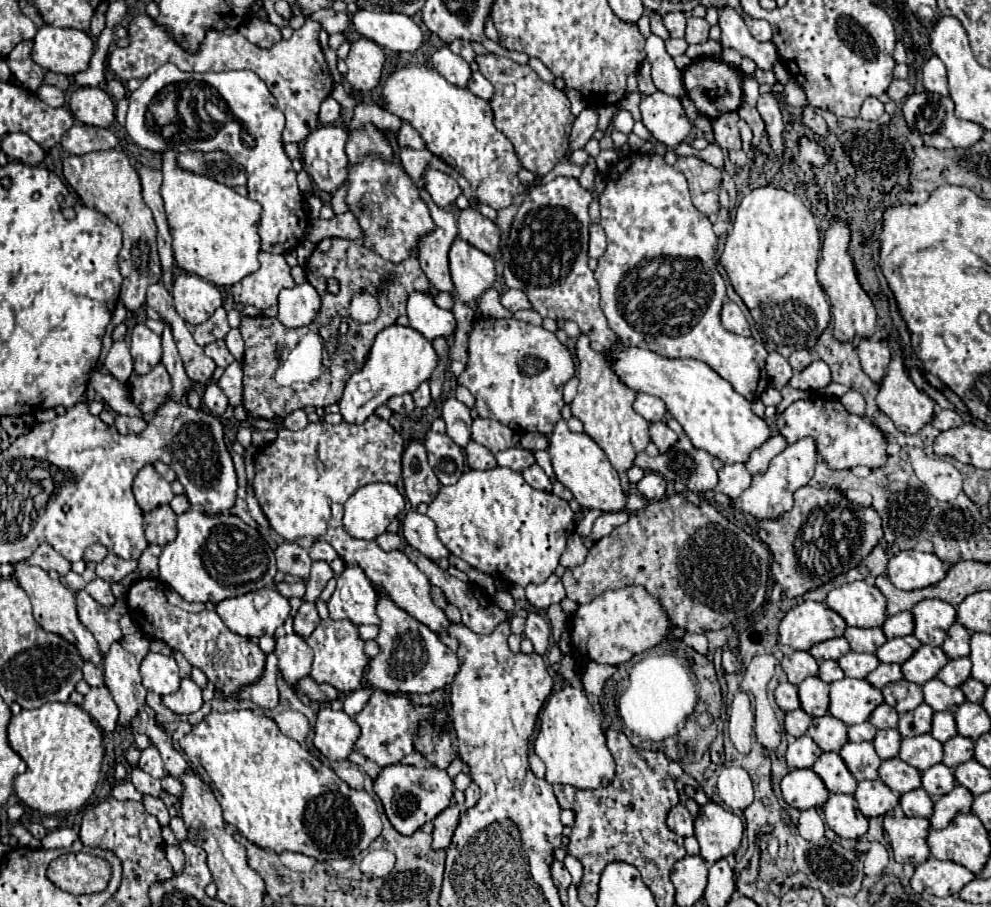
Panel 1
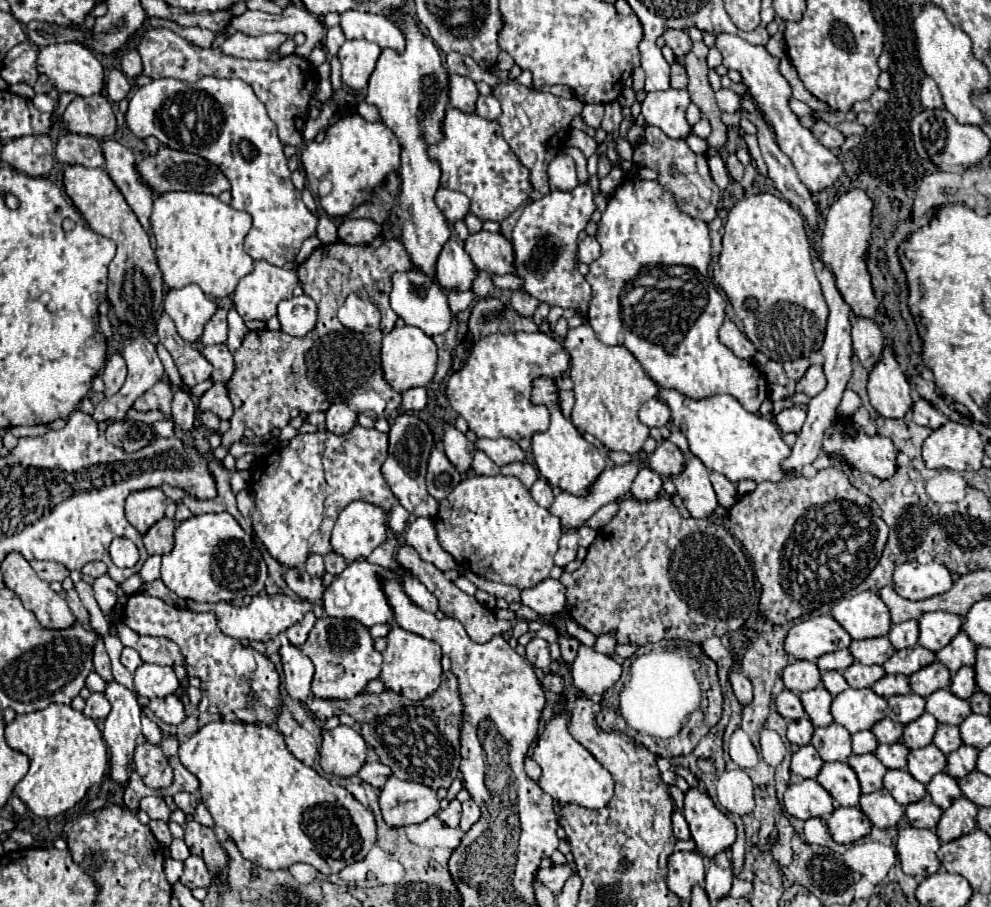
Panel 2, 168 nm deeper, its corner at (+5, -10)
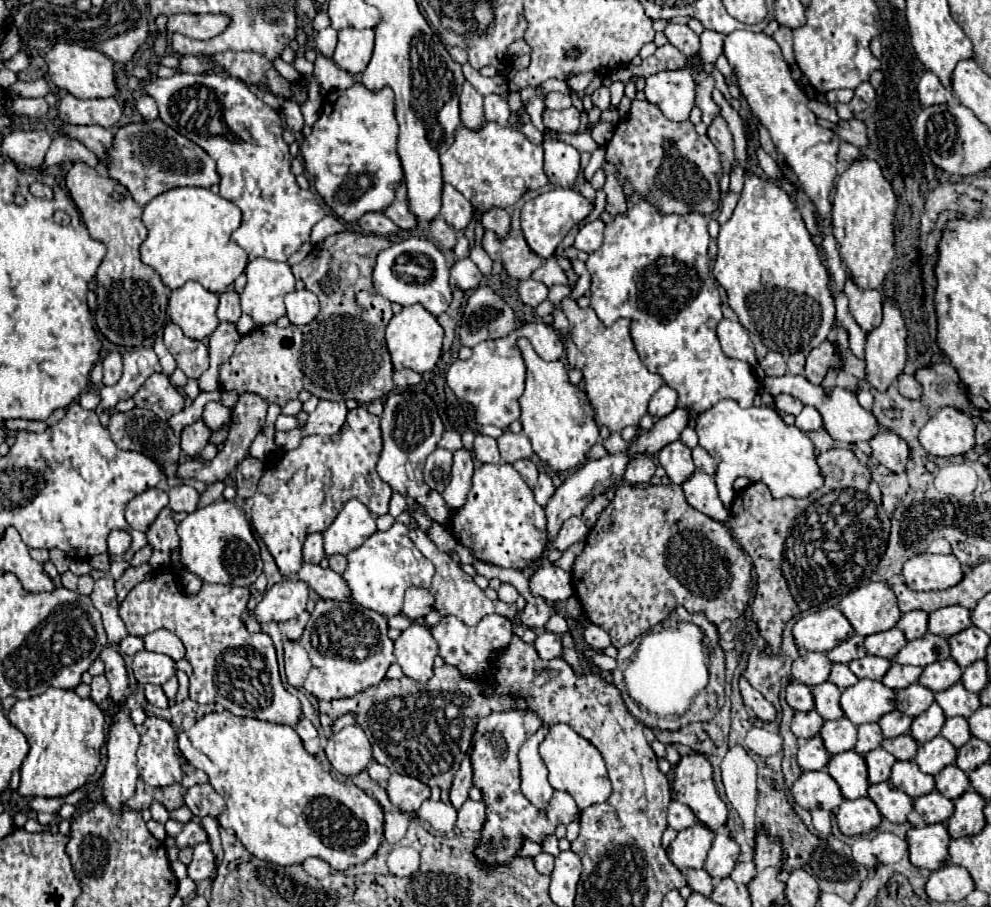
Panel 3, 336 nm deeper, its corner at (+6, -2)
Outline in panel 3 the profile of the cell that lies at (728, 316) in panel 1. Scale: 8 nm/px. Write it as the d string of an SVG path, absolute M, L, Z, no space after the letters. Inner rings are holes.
M723 318L719 322L717 334L719 334L719 342L721 342L725 356L735 358L735 360L743 360L743 362L749 362L751 366L755 366L757 360L755 360L753 342L751 342L747 330L737 320Z

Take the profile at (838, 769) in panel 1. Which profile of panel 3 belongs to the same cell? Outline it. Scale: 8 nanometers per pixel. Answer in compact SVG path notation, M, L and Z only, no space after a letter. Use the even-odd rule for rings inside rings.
M855 750L835 754L827 766L827 772L835 778L847 800L867 796L867 788L869 788L867 764L865 758Z

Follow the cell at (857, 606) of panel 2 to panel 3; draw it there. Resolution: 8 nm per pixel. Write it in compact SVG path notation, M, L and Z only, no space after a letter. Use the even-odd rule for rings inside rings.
M873 582L853 590L841 600L839 606L855 632L861 636L885 632L901 618L897 598L883 582Z

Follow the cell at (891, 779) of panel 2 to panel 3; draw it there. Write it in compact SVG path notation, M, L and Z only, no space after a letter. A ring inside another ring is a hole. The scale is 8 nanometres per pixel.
M897 762L891 772L891 782L911 798L919 798L935 790L935 778L923 774L915 762Z

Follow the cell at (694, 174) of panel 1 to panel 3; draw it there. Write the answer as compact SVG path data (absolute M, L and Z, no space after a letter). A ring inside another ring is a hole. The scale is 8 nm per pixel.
M633 100L629 118L615 126L613 138L605 148L607 162L615 166L615 176L625 196L637 192L661 214L687 214L697 210L709 216L719 206L719 152L707 134L695 132L693 122L673 122L659 106L647 100Z

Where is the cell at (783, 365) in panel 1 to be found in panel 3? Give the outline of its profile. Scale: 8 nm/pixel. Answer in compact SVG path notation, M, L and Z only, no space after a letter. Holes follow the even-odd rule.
M767 352L767 356L761 362L761 368L765 370L767 376L783 376L785 370L787 370L785 360L779 352Z

